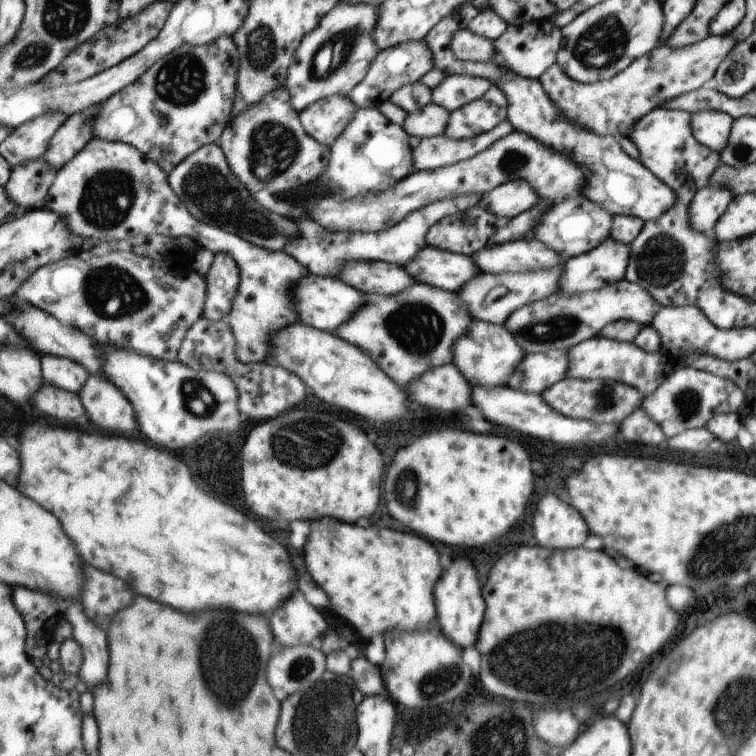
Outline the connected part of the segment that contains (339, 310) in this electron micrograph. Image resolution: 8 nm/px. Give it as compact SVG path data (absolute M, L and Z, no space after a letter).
M308 274L301 278L293 290L293 306L301 322L309 324L312 328L335 333L337 328L347 323L360 309L366 306L366 296L363 291L348 286L340 279L332 277L319 277Z

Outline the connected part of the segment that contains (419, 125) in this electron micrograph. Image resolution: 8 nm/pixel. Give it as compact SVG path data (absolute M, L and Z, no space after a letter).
M429 102L424 108L407 113L400 128L408 135L417 139L429 139L444 135L448 123L449 112Z

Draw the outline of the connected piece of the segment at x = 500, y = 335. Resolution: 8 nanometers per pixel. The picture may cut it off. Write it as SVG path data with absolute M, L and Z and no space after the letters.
M473 320L469 330L454 343L452 363L469 384L473 382L473 386L506 387L510 375L524 360L526 354L505 325Z

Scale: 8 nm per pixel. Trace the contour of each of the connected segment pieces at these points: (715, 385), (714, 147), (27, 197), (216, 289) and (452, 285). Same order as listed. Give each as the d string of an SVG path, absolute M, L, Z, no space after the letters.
M693 365L674 366L671 375L652 394L643 396L639 409L659 425L666 440L685 430L704 427L715 414L737 413L743 400L741 388L723 376L713 375Z
M713 110L698 111L692 114L692 135L697 143L717 154L726 148L732 127L731 116Z
M44 158L15 167L4 190L18 211L45 208L51 186L55 183L55 171Z
M215 253L213 270L209 270L205 278L209 278L209 290L205 290L205 306L201 318L221 321L229 310L233 310L231 302L239 284L240 270L229 256Z
M425 246L419 254L403 267L417 283L457 293L481 270L466 255Z

